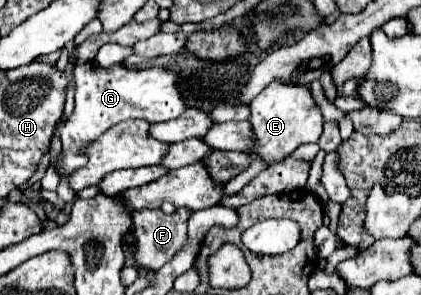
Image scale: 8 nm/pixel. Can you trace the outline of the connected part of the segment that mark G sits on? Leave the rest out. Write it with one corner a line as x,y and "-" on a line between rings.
83,63
75,67
75,79
77,79
75,111
61,127
61,133
59,133
64,158
56,169
61,180
57,193
63,201
75,199
75,193
67,187
65,177
86,165
88,159
81,150
87,147
87,143
91,143
109,127
121,121
145,119
149,123
159,123
159,121
169,121
173,117
179,117
187,109
179,89
175,87
177,75
163,67
151,67
151,69
139,71
139,69
127,69
123,65
101,67
95,63

